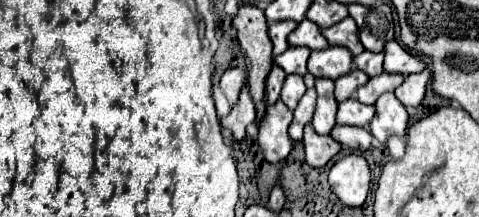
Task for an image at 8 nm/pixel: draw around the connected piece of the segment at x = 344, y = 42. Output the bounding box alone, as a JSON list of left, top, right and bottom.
[322,16,364,56]

